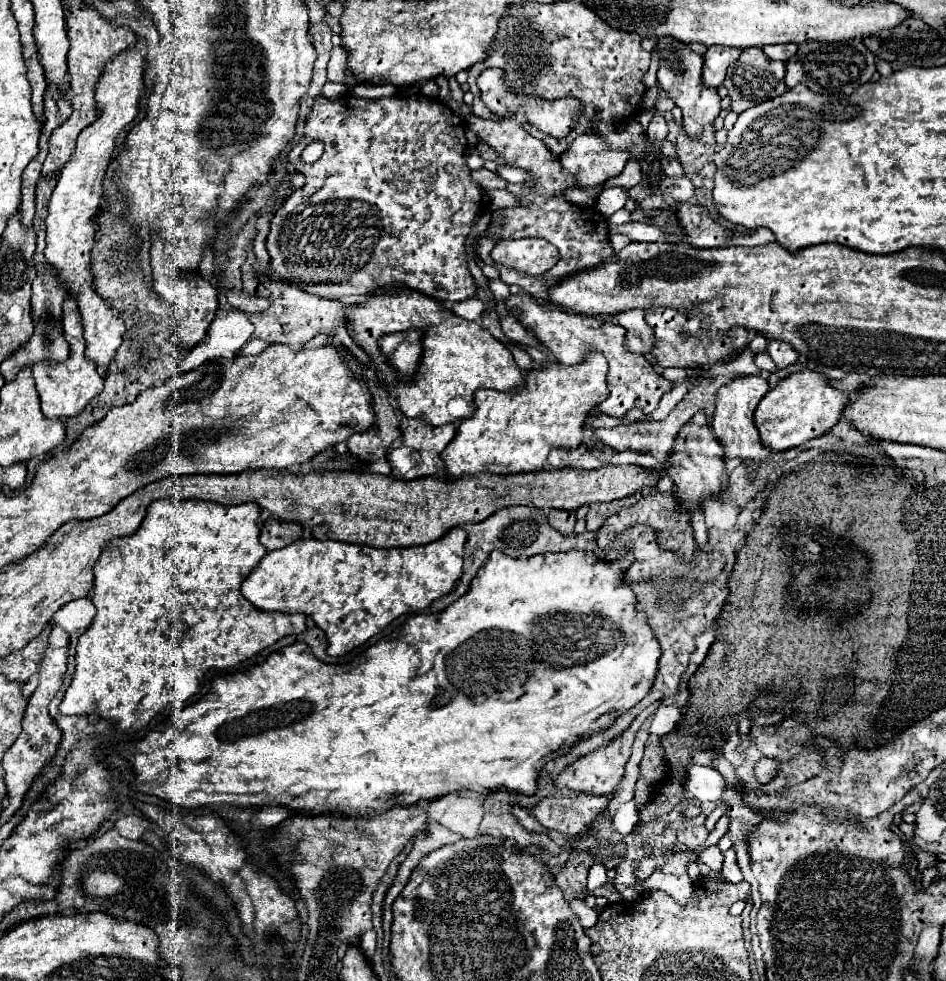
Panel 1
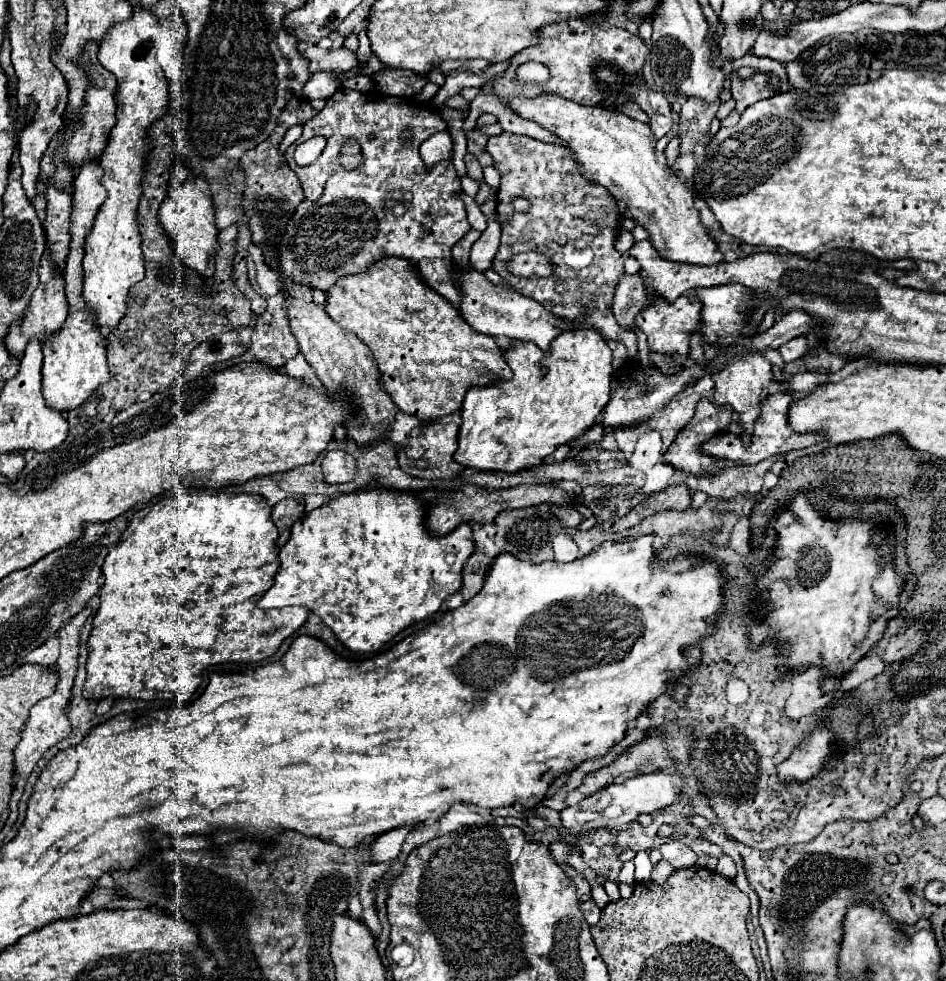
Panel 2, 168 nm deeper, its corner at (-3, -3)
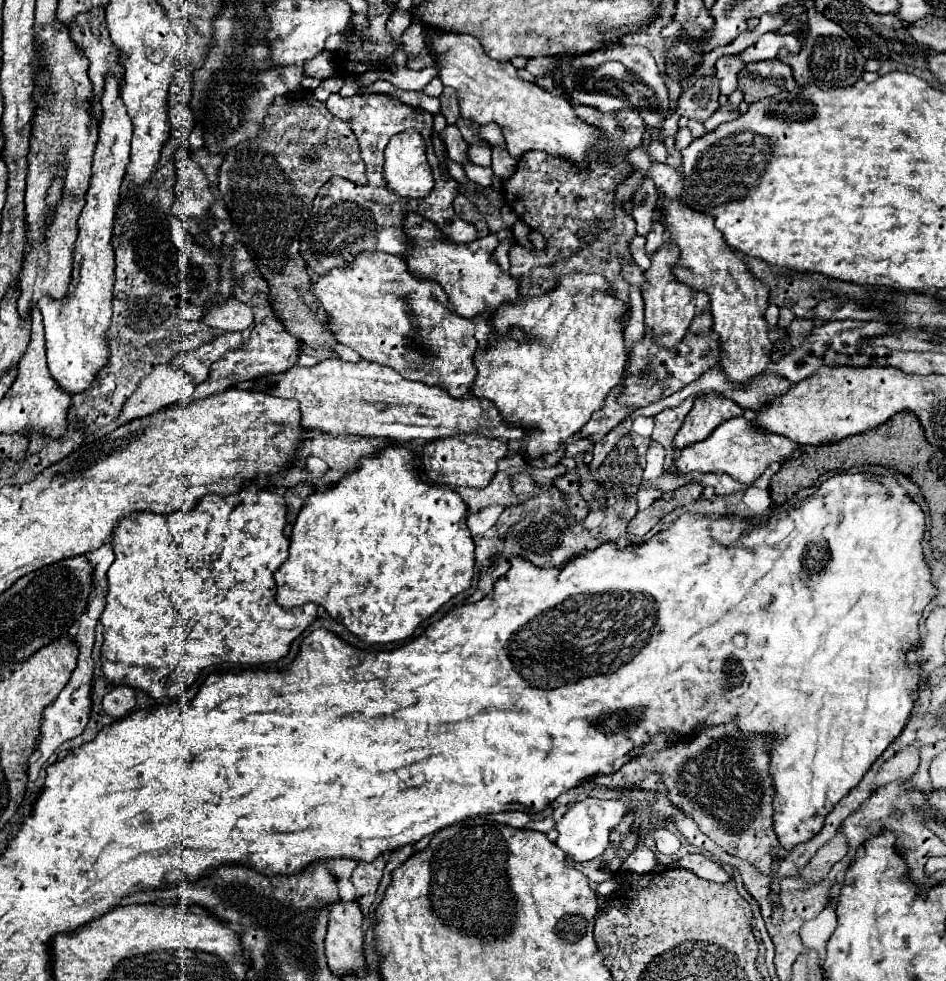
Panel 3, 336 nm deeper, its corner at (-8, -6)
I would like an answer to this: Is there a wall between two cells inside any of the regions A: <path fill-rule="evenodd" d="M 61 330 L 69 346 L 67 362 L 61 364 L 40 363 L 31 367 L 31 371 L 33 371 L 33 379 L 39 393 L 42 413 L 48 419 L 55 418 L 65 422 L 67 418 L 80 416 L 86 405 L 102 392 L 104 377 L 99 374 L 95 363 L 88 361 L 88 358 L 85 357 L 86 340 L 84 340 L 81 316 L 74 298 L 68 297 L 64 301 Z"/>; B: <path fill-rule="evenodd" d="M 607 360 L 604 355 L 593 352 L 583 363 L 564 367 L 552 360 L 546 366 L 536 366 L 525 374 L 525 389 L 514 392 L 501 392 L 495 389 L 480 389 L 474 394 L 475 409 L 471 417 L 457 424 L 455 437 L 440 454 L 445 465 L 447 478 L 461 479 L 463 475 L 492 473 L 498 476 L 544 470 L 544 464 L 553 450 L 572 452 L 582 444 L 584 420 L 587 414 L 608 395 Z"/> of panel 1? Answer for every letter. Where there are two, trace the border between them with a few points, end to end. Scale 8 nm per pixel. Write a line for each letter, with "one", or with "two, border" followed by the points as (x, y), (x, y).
A: one
B: one

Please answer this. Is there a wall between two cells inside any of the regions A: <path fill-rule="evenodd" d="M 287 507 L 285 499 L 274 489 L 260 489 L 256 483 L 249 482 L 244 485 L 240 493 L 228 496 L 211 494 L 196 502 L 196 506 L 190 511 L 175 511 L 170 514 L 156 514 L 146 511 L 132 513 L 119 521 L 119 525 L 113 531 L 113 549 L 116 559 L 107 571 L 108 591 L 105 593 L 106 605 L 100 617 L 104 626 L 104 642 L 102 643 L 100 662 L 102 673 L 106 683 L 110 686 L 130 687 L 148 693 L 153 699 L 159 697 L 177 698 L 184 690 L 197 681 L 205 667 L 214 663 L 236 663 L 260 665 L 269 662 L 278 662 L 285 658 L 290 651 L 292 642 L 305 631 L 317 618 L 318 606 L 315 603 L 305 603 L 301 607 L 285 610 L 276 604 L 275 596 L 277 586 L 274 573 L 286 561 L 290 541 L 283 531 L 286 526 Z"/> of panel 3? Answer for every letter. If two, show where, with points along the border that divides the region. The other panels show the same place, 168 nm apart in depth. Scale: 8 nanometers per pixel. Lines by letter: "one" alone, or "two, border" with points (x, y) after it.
A: one

